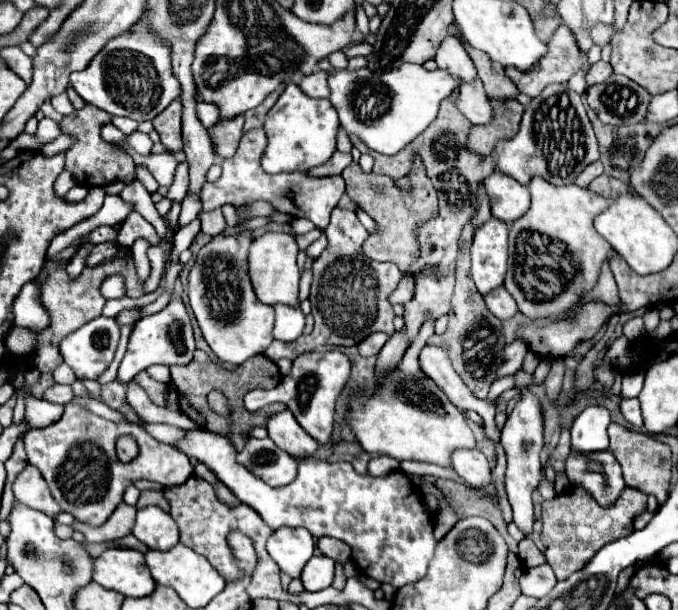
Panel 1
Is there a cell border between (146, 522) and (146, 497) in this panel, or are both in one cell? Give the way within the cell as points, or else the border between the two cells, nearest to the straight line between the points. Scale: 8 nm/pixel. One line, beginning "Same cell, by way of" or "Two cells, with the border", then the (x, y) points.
Two cells, with the border (138, 510), (147, 508), (148, 506), (155, 506), (156, 508), (163, 509), (163, 511), (169, 512)

